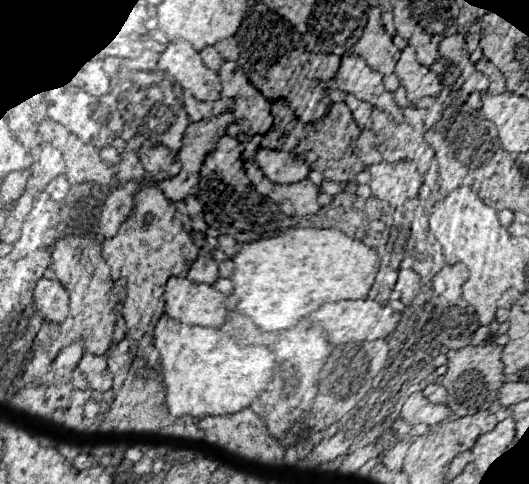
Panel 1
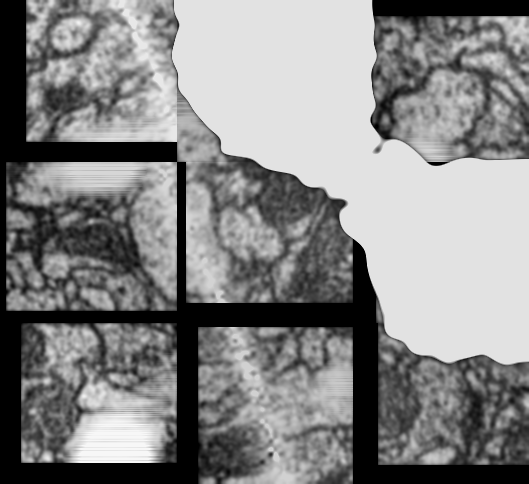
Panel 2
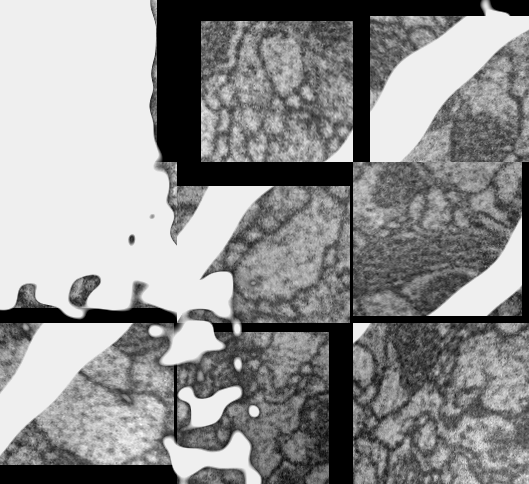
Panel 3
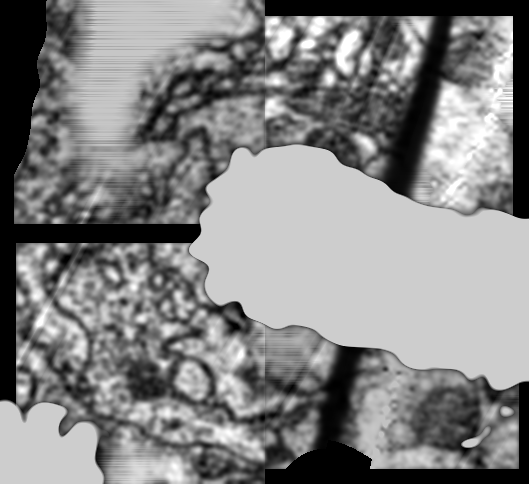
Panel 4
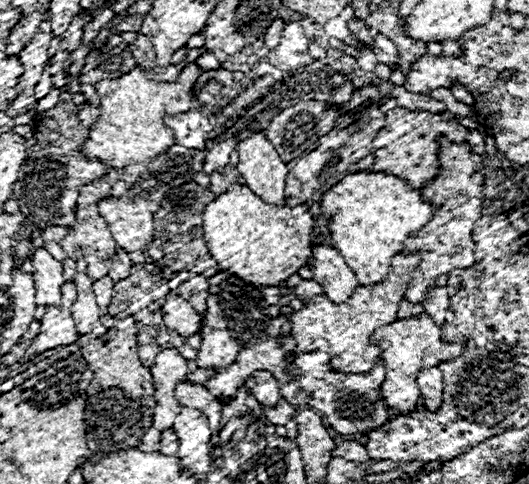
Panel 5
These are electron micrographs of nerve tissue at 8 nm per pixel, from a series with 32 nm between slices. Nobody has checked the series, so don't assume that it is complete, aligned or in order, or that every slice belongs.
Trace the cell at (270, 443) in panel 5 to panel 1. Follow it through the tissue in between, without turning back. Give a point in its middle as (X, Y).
(95, 120)

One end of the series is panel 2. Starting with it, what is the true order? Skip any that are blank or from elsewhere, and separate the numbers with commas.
2, 4, 1, 3, 5

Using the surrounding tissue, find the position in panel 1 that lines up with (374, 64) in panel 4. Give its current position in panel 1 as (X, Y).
(440, 384)

